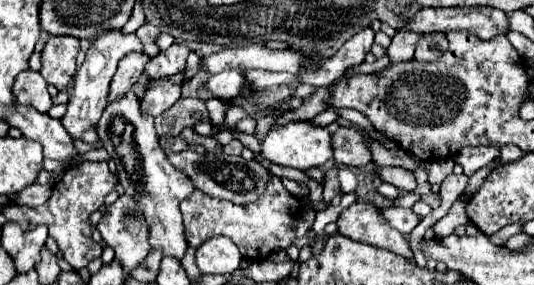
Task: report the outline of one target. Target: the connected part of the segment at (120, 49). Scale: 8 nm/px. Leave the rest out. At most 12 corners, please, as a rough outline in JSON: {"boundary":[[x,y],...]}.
{"boundary":[[135,33],[99,35],[89,47],[67,111],[71,139],[95,127],[119,59],[143,52]]}

